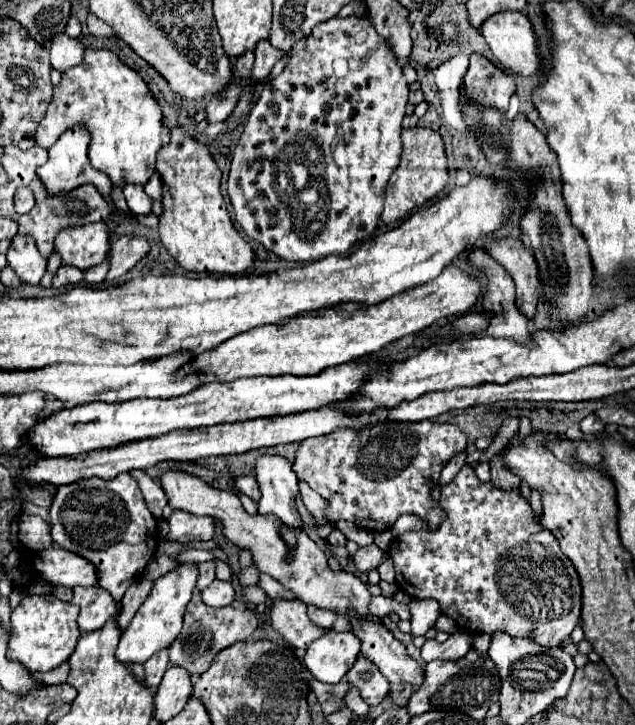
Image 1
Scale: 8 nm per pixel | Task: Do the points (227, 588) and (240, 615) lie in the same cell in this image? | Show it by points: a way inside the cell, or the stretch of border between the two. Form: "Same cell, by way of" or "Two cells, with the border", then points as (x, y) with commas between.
Two cells, with the border (200, 592), (202, 602), (205, 605), (214, 608), (226, 607), (227, 605), (233, 603), (233, 601), (236, 598)

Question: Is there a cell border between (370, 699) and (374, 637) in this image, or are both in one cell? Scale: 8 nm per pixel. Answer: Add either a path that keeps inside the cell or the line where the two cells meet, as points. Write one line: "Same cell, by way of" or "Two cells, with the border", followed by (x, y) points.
Two cells, with the border (360, 654), (369, 659), (370, 662), (375, 663), (381, 670), (381, 673), (388, 679), (390, 685), (388, 695)

